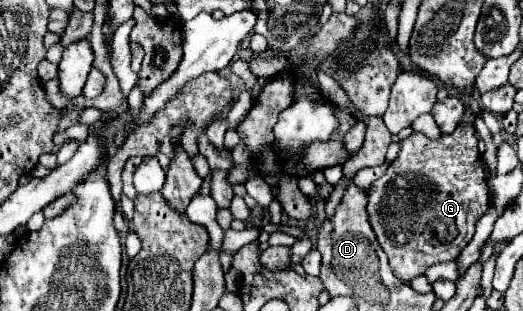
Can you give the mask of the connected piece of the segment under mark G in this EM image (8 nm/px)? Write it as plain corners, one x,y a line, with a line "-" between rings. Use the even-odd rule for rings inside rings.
461,122
453,134
443,134
443,138
437,142
429,140
425,134
415,132
407,140
401,140
399,156
387,168
383,178
375,180
373,186
369,188
367,192
369,222
381,248
389,256
393,274
399,280
409,282
411,278
423,274
433,264
455,260
473,238
477,216
483,216
489,208
487,176
481,154
477,150
477,142
479,140
475,128
465,122

